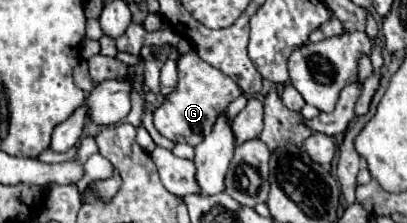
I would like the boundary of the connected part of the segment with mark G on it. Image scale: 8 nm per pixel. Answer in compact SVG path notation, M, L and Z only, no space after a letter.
M192 51L188 55L180 55L176 89L168 93L154 109L154 127L170 141L186 141L194 147L204 139L204 135L210 133L210 127L214 127L218 115L226 109L226 105L242 95L242 91L238 89L240 87L228 75L204 63L198 53Z

